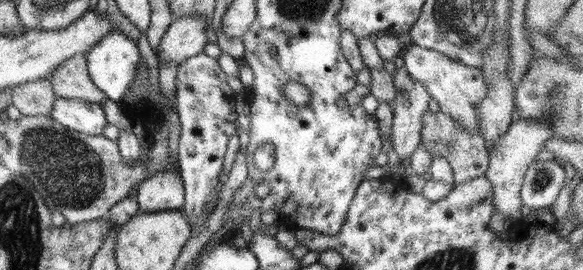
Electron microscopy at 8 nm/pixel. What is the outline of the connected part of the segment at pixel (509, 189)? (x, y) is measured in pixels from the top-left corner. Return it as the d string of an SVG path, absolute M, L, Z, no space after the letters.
M519 119L513 122L507 132L495 141L495 145L489 153L489 166L484 174L493 185L494 213L500 213L503 217L513 218L513 220L525 220L521 214L523 202L520 190L529 166L536 160L539 151L543 150L545 141L551 137L553 137L553 128L546 123Z

